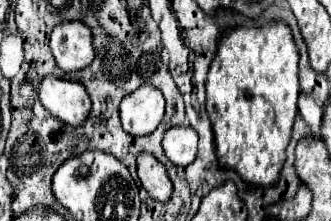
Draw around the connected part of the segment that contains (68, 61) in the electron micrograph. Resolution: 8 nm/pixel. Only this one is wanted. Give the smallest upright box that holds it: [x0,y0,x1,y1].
[50,20,94,72]

